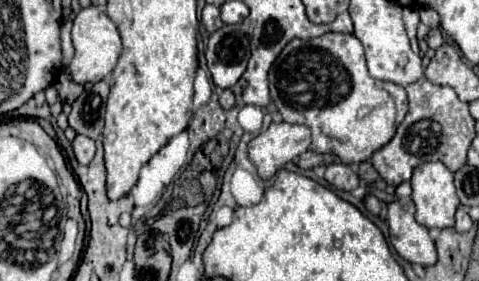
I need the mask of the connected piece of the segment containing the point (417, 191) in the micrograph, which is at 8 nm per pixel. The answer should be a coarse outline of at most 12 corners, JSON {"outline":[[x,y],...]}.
{"outline":[[426,162],[410,180],[416,222],[452,228],[460,206],[454,174]]}

